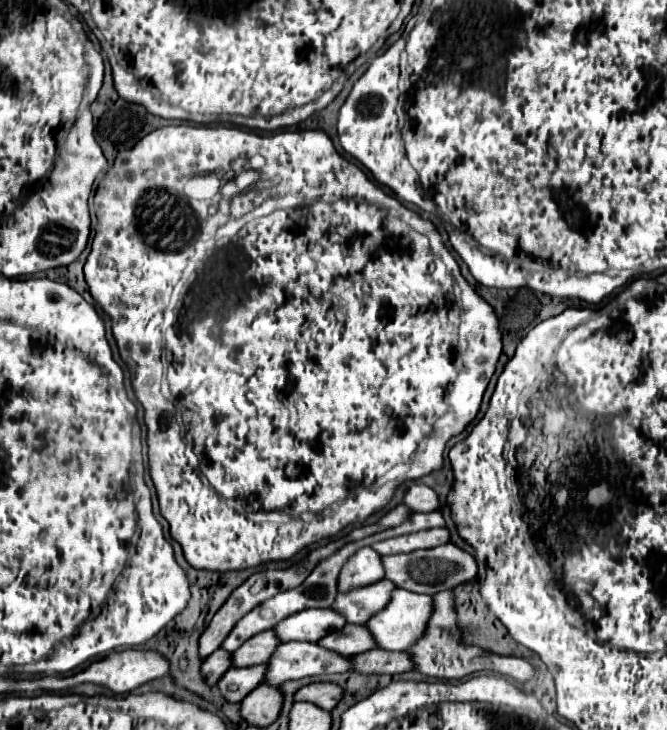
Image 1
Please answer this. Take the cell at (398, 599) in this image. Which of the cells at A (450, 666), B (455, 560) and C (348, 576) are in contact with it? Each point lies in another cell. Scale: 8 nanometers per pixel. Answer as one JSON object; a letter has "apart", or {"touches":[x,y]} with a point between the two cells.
{"A":{"touches":[425,625]},"B":{"touches":[414,592]},"C":"apart"}

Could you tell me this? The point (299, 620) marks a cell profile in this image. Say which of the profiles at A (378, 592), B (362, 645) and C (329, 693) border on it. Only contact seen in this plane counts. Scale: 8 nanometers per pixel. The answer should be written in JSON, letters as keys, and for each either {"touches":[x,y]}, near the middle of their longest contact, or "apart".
{"A":{"touches":[339,613]},"B":{"touches":[331,631]},"C":"apart"}

